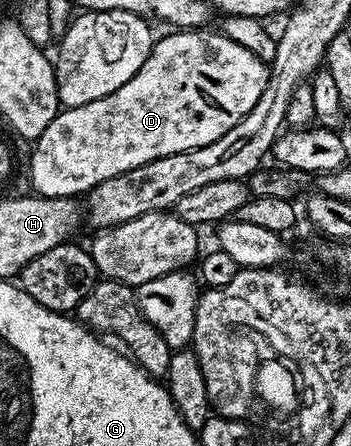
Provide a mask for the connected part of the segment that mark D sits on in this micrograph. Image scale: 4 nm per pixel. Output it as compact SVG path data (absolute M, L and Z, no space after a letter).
M175 30L164 40L156 39L145 64L115 92L85 106L59 111L34 141L31 184L35 188L32 189L40 196L78 197L90 192L105 178L125 174L125 170L145 166L162 156L209 146L209 142L217 142L221 134L249 114L257 98L261 98L261 90L265 90L268 65L218 31L205 31Z

